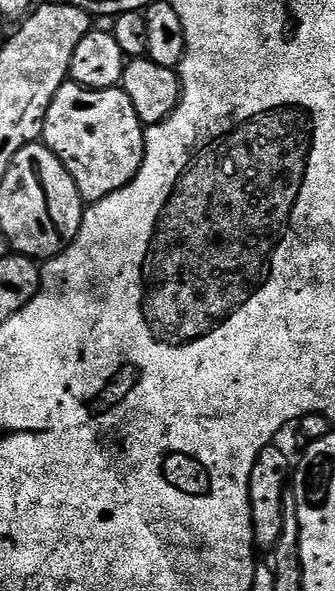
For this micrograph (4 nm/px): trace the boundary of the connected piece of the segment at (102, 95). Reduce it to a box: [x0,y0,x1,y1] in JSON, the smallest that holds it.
[42,80,145,204]

